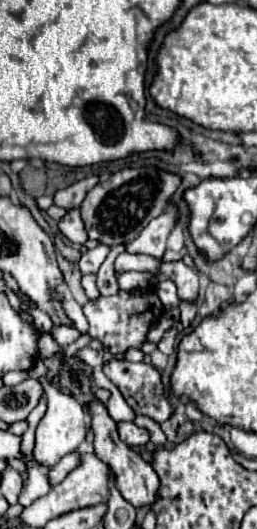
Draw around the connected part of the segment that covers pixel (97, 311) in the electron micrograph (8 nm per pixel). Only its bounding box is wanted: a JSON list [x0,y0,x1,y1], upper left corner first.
[83,290,163,360]

